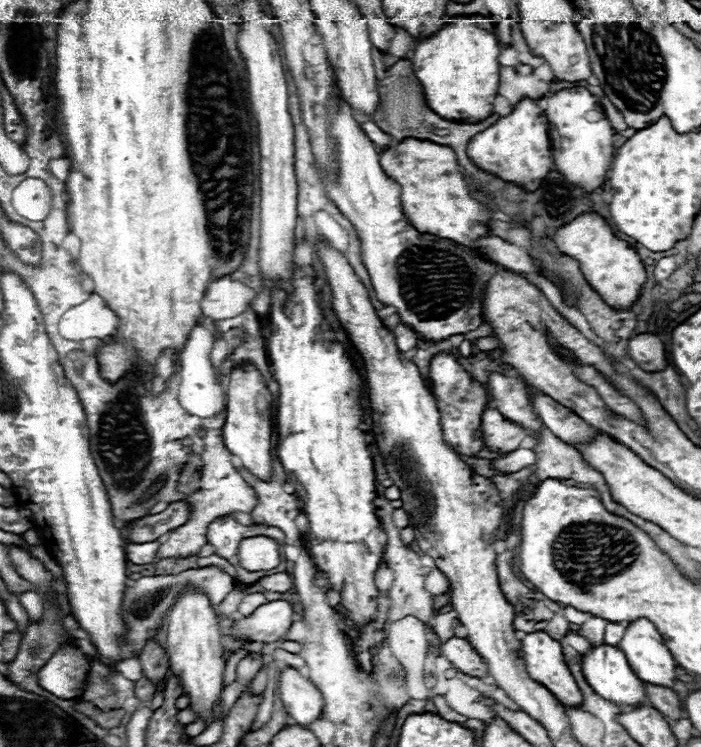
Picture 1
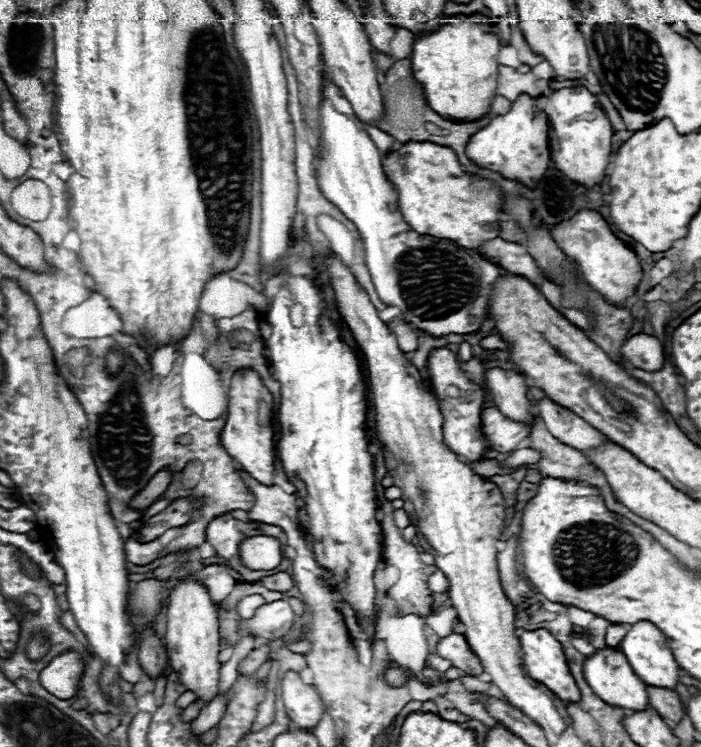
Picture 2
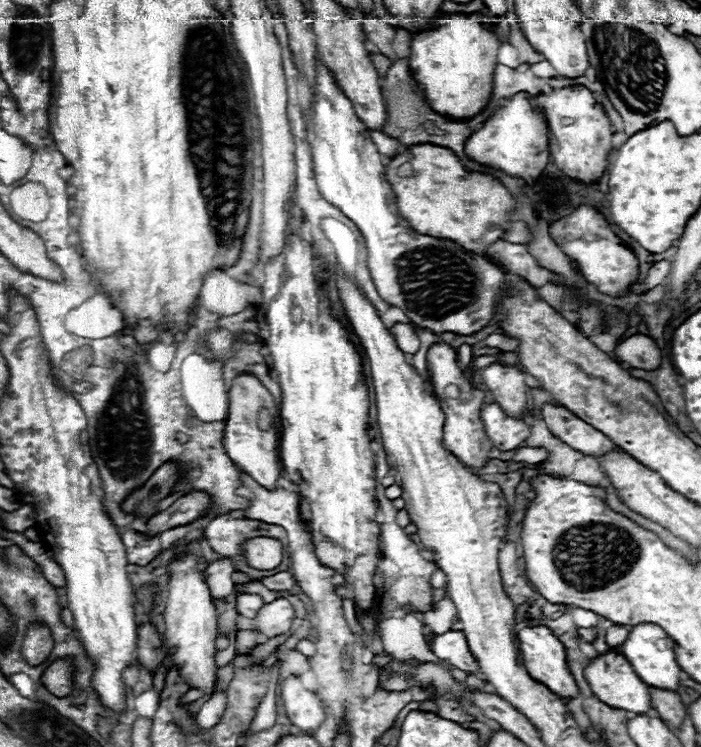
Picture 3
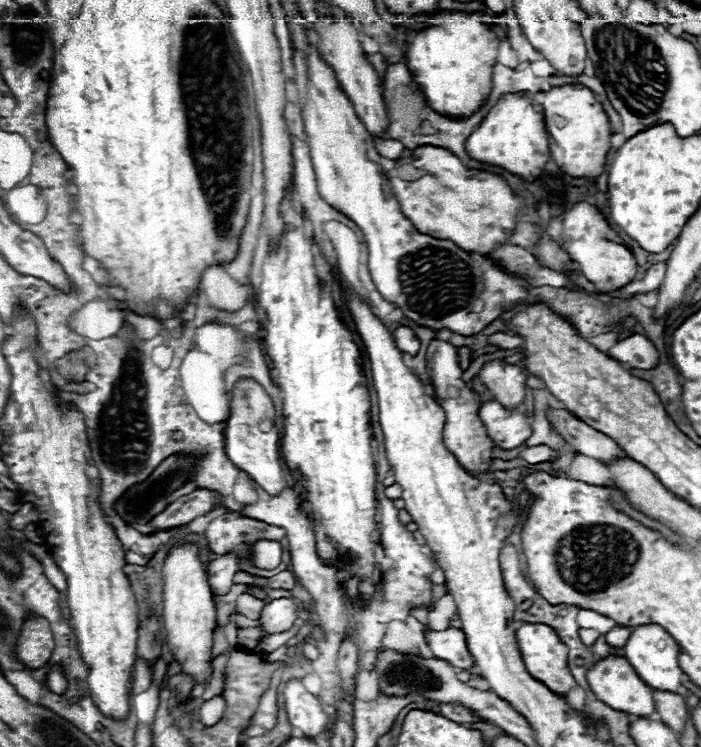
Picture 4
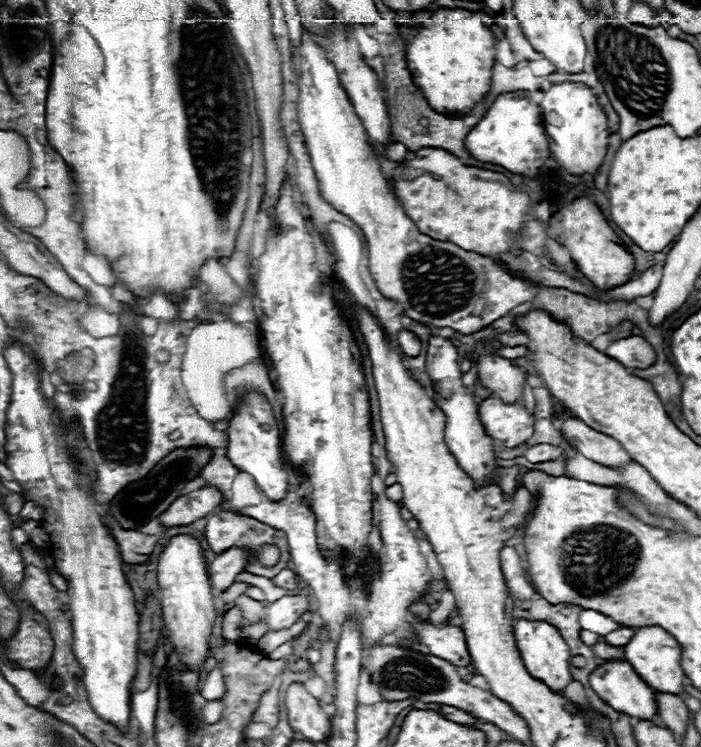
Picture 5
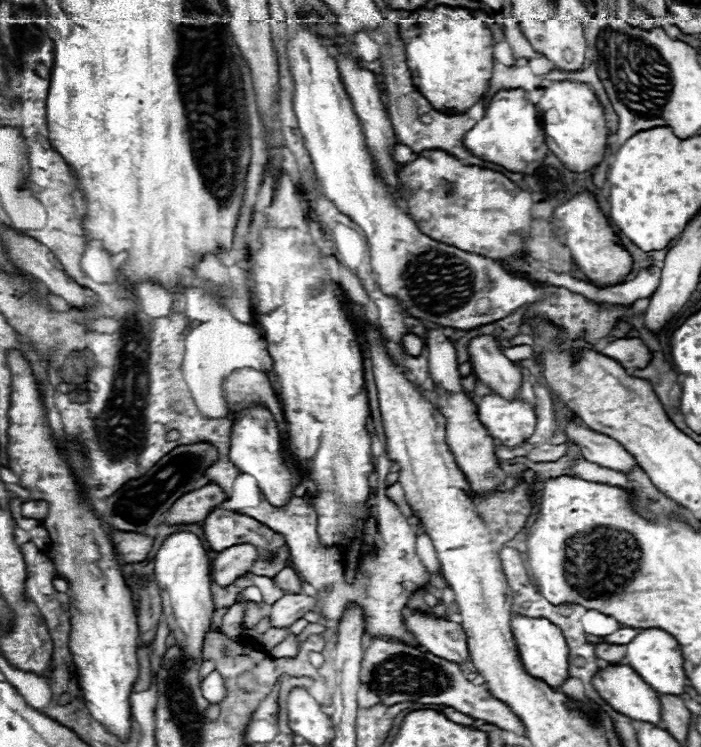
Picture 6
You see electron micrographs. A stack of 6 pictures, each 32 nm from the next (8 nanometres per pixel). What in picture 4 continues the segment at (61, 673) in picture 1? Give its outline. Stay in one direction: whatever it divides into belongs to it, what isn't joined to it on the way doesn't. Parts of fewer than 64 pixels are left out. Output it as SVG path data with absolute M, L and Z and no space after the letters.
M52 668L52 672L48 674L48 688L56 694L62 694L66 690L66 680L58 668Z

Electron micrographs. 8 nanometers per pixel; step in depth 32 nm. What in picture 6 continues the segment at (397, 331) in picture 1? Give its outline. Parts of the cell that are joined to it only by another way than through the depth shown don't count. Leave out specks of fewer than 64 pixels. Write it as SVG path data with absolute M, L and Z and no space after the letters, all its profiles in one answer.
M406 334L406 336L404 336L404 350L406 350L408 354L418 356L418 354L422 352L422 348L424 348L424 342L422 342L420 336L416 336L416 334Z

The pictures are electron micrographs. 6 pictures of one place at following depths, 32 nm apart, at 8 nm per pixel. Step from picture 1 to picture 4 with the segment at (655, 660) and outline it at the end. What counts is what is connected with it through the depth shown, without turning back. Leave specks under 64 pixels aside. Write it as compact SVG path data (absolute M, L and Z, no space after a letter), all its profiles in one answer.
M646 624L644 628L634 628L632 636L622 646L622 650L624 650L624 658L632 664L636 674L650 688L656 688L662 692L674 692L674 694L680 692L684 672L678 664L678 644L676 644L676 640L672 640L672 636L668 636L668 632L664 632L664 628L660 628L656 624Z

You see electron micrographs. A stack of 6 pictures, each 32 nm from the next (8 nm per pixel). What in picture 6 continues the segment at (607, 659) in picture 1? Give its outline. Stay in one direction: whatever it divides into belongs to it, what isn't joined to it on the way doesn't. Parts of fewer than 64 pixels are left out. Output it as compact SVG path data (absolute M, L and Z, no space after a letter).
M616 664L608 670L600 670L592 684L616 712L654 726L662 722L658 692L652 692L652 688L648 688L648 684L644 684L644 680L632 672L632 668Z

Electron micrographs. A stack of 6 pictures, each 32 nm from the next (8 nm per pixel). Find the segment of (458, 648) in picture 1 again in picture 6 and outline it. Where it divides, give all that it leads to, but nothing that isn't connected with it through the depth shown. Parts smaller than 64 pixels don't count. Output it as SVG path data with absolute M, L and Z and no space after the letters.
M414 610L402 618L406 630L414 640L434 656L462 664L468 660L466 634L460 624L446 618L434 618L432 614Z

